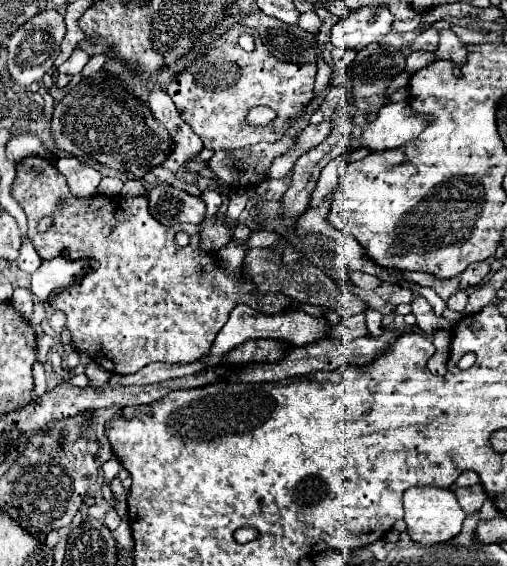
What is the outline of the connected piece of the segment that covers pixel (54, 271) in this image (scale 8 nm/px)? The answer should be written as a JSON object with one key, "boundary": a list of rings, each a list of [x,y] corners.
{"boundary":[[[63,258],[41,262],[39,270],[31,274],[31,292],[37,296],[31,314],[31,324],[41,324],[45,320],[43,304],[53,294],[53,290],[63,290],[67,286],[73,286],[73,282],[81,280],[83,272],[85,272],[83,262],[71,262]]]}

